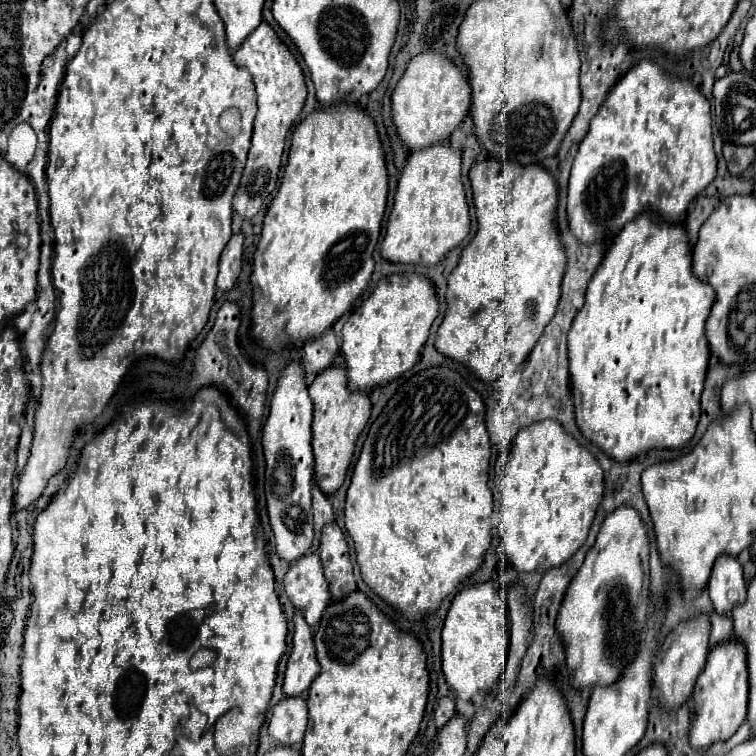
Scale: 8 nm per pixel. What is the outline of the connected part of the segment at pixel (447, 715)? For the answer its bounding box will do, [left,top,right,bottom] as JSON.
[433,698,455,728]

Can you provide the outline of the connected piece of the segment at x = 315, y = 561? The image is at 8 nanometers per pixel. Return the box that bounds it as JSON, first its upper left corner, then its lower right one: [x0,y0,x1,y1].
[285,554,331,626]

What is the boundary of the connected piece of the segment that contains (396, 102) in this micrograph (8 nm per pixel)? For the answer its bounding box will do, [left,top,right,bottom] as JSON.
[391,52,471,150]

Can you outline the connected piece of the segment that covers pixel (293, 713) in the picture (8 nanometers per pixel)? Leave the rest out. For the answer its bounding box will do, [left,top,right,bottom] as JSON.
[269,696,307,746]

